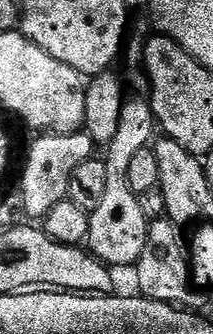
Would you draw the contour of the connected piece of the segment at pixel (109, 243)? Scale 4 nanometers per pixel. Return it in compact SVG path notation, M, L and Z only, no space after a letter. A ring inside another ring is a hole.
M144 78L135 80L133 91L133 99L127 100L126 103L124 100L117 112L117 128L107 144L109 152L103 155L107 169L107 186L103 188L103 201L99 201L99 205L89 217L88 250L110 269L132 268L137 264L143 253L143 245L147 245L149 232L150 220L143 217L137 194L133 192L127 181L127 165L131 165L132 158L135 157L135 153L139 153L141 147L148 147L154 142L155 120L153 104L146 95L146 80Z

